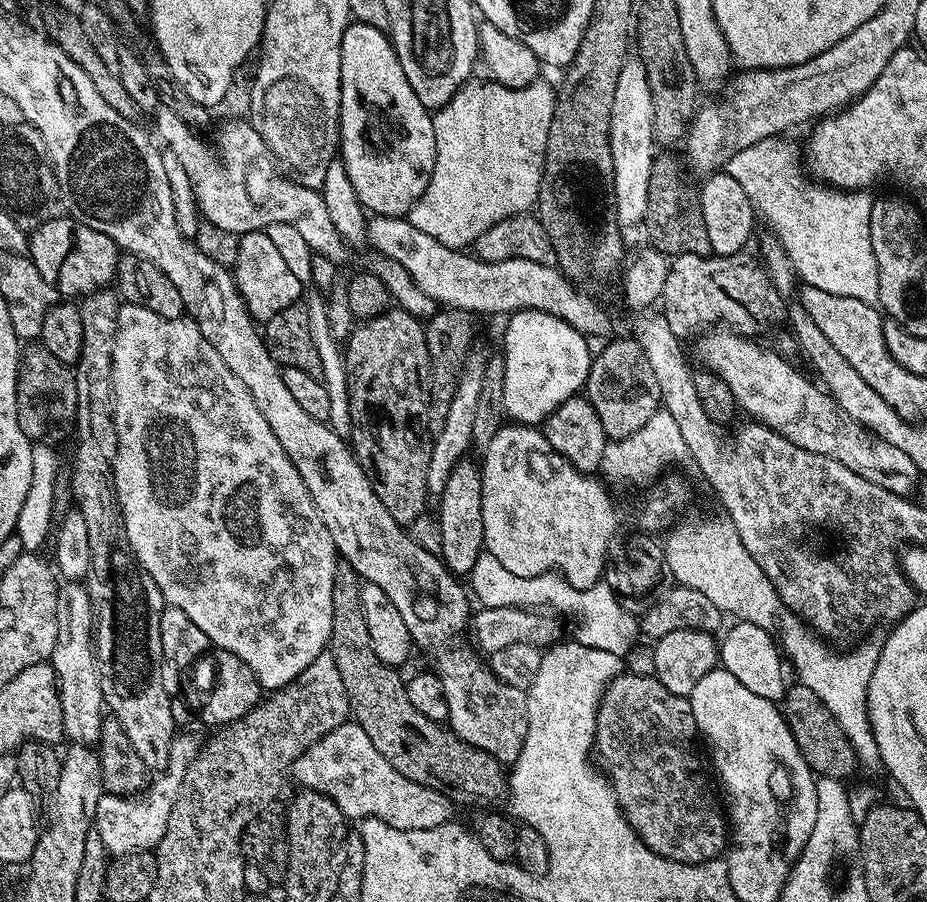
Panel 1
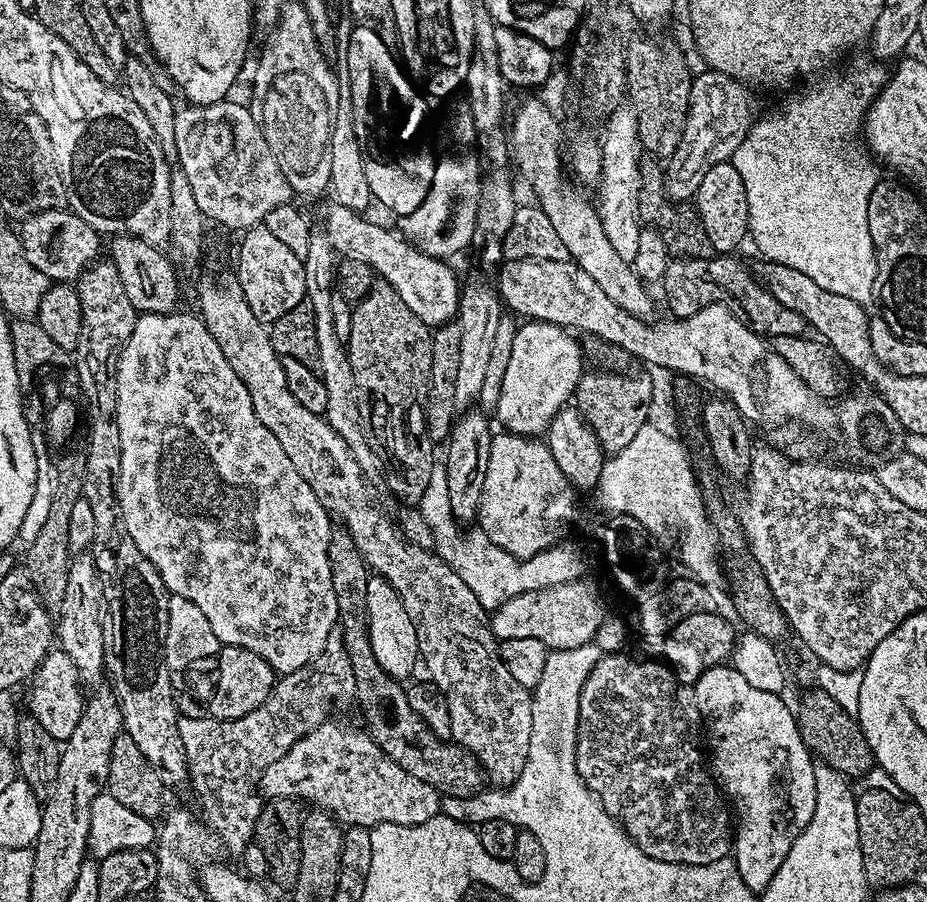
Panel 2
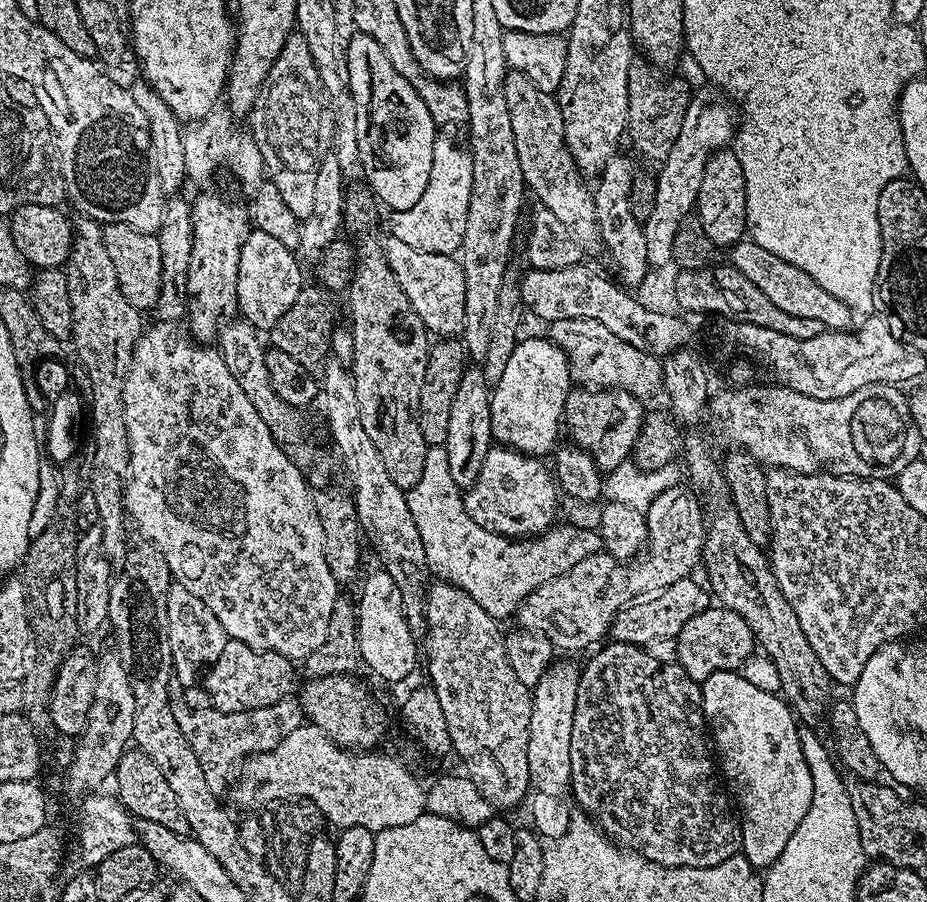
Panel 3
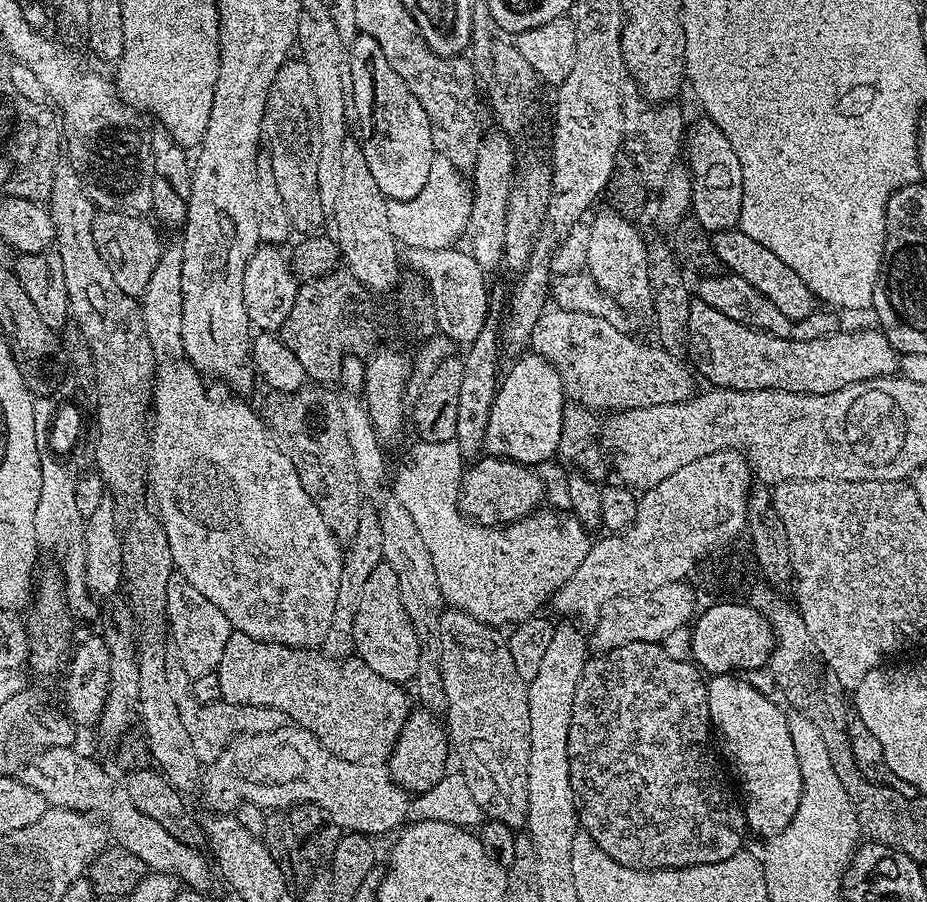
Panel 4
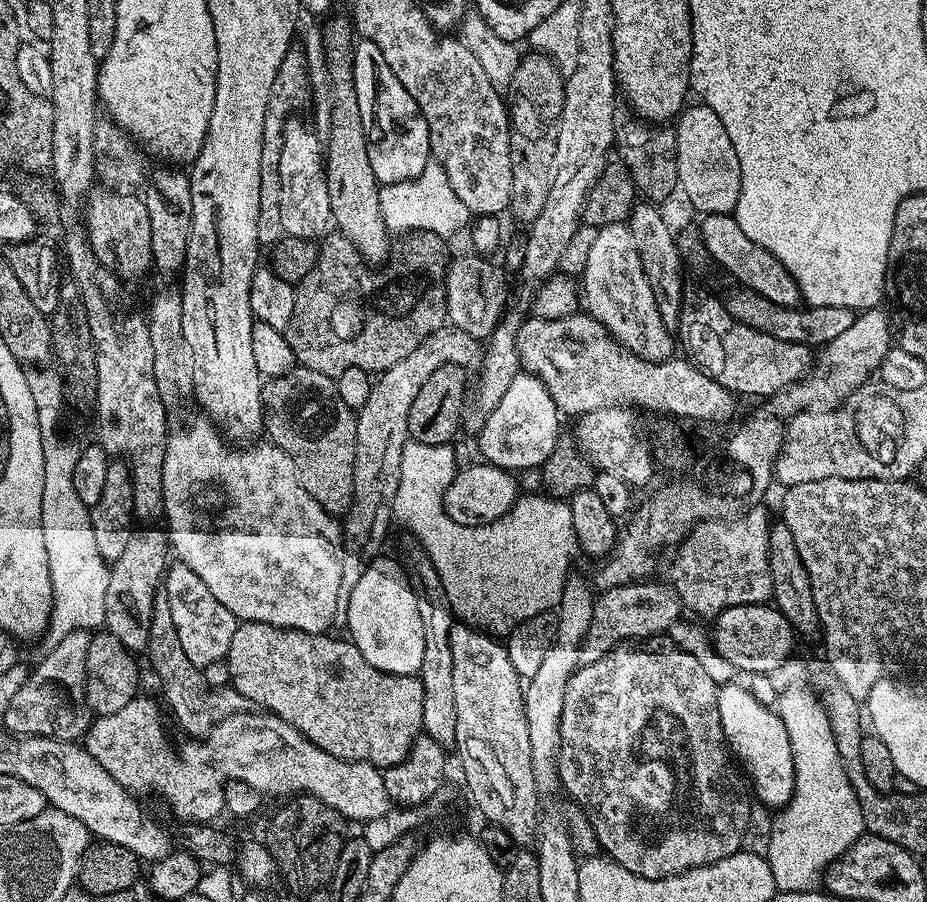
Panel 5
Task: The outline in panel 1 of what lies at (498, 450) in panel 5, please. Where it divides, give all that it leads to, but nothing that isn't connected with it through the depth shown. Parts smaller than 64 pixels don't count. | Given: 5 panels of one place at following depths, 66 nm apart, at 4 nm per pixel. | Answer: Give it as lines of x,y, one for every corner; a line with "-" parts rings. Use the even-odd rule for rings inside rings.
527,308
511,313
507,320
502,355
506,362
508,420
540,426
549,414
562,406
562,402
577,395
587,385
594,352
588,349
589,337
562,322
562,318
554,318
554,314

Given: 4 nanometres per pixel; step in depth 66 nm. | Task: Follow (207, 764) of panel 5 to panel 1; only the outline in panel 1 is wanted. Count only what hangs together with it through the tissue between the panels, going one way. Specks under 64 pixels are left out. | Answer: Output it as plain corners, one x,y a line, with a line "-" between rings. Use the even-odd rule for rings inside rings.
355,722
330,730
330,734
310,745
293,762
290,776
300,783
301,789
326,794
326,798
330,798
352,822
371,818
398,830
430,830
453,819
452,801
438,794
438,790
430,790
430,786
410,782
410,778
398,774
398,770
394,770
378,750
374,750
374,742
366,738
366,730

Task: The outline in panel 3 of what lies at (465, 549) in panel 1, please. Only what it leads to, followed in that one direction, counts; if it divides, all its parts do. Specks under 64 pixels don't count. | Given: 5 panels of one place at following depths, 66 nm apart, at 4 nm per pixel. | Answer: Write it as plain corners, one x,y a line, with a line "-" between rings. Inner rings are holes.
467,367
459,382
453,407
450,409
449,433
444,447
448,454
450,473
461,490
472,488
477,481
479,471
482,470
486,454
494,444
493,422
490,415
491,389
481,367

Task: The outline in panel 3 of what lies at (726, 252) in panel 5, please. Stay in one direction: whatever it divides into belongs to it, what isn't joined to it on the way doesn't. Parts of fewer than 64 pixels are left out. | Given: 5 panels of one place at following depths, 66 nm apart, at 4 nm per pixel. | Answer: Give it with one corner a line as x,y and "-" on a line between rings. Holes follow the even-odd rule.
751,238
739,240
737,244
731,245
730,263
738,270
738,274
746,274
774,306
786,310
786,314
794,314
794,318
814,318
814,322
822,322
825,330
848,330
853,327
853,309
846,306
839,298
834,298
834,294
829,294
827,290
822,290
806,270
798,270
798,266
790,266
786,258
778,258
778,254
770,254
770,250
758,246

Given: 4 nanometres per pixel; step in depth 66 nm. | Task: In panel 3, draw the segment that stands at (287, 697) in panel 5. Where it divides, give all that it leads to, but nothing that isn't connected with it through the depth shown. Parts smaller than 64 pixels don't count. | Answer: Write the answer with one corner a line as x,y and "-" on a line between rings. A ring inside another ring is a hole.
230,640
218,654
218,662
210,665
206,672
206,687
212,699
212,707
219,712
245,712
285,699
292,688
293,661
277,652
259,652
246,642
-
352,674
318,676
298,693
304,715
318,730
322,730
340,748
372,750
388,732
388,712
368,693
368,688

